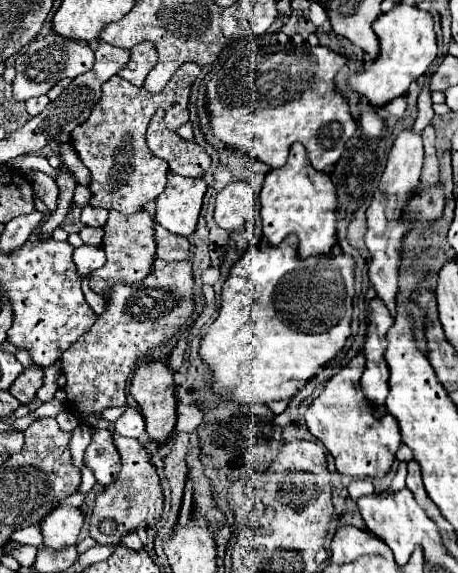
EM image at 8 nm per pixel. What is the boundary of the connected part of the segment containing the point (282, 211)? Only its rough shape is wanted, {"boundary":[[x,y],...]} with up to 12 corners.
{"boundary":[[300,143],[266,175],[264,237],[300,259],[336,245],[336,187]]}

